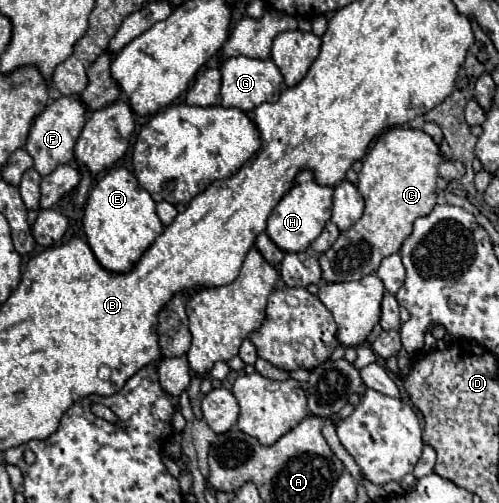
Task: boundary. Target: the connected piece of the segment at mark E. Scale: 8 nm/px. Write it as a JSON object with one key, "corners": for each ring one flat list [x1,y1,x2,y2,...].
{"corners":[[113,168,95,184,85,204,83,230,95,258,103,268,111,272,129,272,135,266,141,254,163,232,155,206,157,204,149,192,139,186,135,174,127,168]]}

